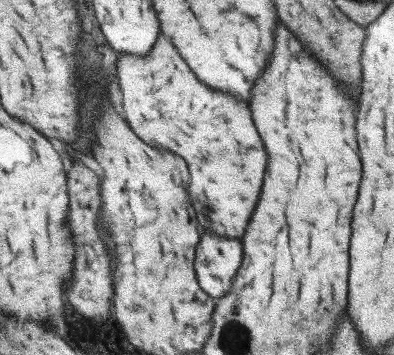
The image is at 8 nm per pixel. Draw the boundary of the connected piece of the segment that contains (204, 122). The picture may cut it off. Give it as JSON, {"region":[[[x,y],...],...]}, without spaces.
{"region":[[[162,33],[158,34],[146,55],[133,56],[117,52],[115,66],[118,87],[124,95],[122,109],[128,127],[132,127],[132,131],[147,144],[166,147],[186,161],[190,175],[188,197],[200,230],[240,240],[258,201],[258,191],[266,167],[266,153],[250,121],[247,103],[240,98],[212,91],[209,87],[204,87],[198,79],[194,79],[194,72]]]}

